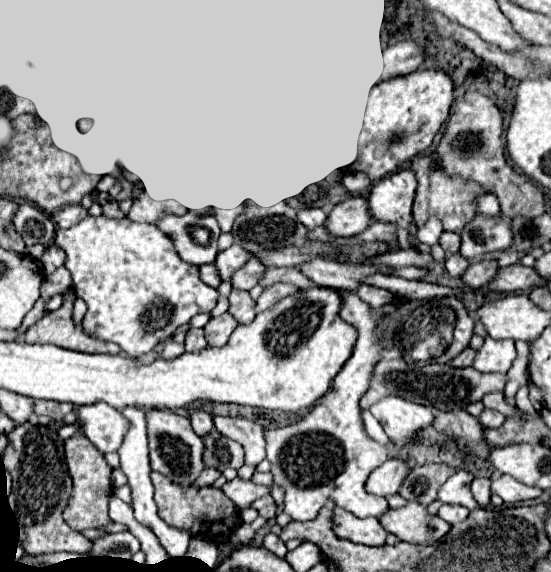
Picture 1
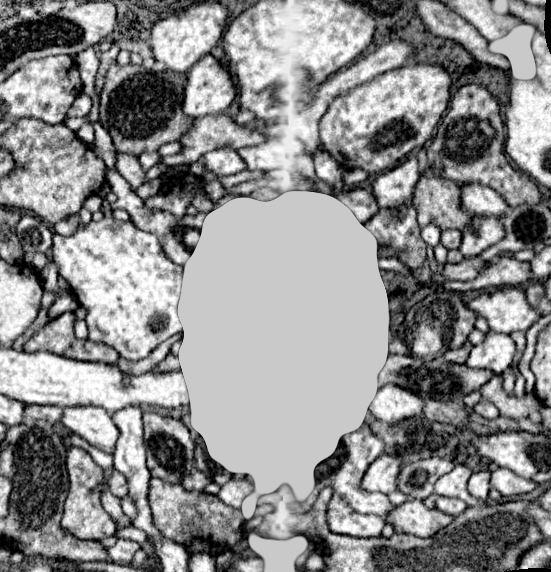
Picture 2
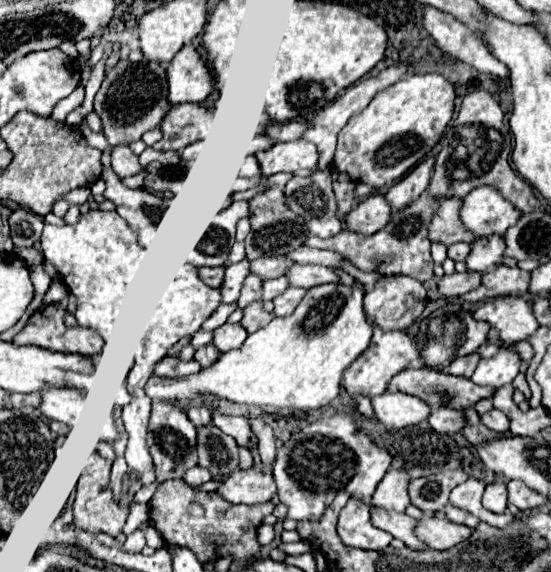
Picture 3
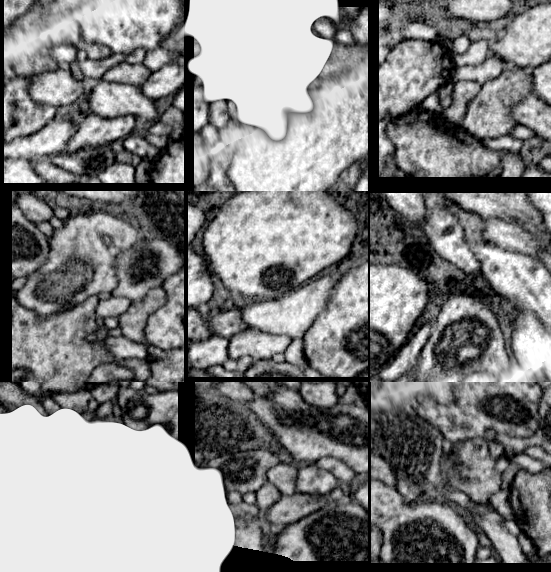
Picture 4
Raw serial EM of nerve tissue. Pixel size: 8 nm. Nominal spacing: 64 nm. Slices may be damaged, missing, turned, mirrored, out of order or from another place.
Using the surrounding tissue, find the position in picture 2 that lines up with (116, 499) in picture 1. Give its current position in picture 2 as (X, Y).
(116, 505)

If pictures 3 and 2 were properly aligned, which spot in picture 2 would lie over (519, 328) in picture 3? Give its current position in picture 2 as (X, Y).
(510, 318)

